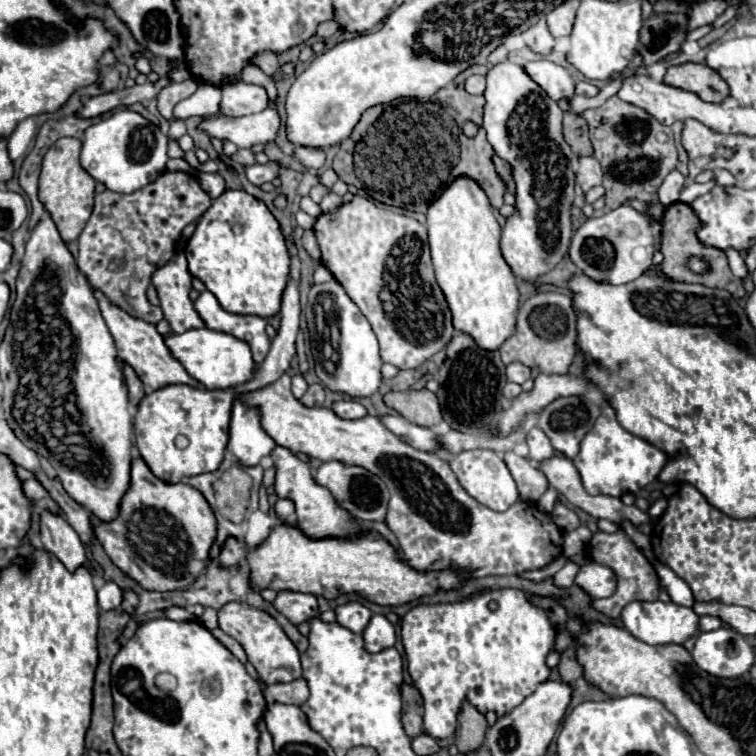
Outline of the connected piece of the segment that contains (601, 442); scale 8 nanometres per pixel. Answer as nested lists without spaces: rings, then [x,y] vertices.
[[[602,402],[602,416],[596,420],[594,428],[584,436],[580,444],[580,454],[572,462],[578,468],[588,494],[622,496],[626,492],[634,494],[646,484],[650,484],[668,462],[668,456],[650,442],[626,432],[618,424],[610,404]]]

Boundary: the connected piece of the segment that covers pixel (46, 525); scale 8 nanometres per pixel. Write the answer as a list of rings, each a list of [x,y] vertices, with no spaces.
[[[50,510],[40,514],[40,540],[44,548],[52,552],[68,570],[76,570],[86,564],[84,546],[62,514],[54,514]]]

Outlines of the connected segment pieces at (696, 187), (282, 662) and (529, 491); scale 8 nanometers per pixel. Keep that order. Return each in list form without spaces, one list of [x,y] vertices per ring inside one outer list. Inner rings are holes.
[[[712,178],[710,182],[706,182],[706,184],[688,184],[686,188],[682,188],[682,192],[680,192],[680,200],[682,202],[690,202],[690,200],[694,200],[696,196],[702,196],[702,194],[706,194],[706,192],[710,192],[712,188],[716,186],[716,180]]]
[[[228,602],[218,610],[218,622],[220,628],[230,634],[236,642],[242,644],[242,648],[248,654],[248,660],[256,668],[260,682],[264,686],[278,684],[278,682],[292,682],[300,678],[302,668],[300,668],[300,654],[292,640],[284,634],[284,630],[274,622],[274,618],[258,608],[252,608],[242,602]]]
[[[506,452],[504,462],[516,482],[516,488],[518,488],[518,494],[522,500],[536,502],[550,488],[546,476],[540,472],[540,468],[532,466],[532,462],[528,458],[522,458],[514,452]]]

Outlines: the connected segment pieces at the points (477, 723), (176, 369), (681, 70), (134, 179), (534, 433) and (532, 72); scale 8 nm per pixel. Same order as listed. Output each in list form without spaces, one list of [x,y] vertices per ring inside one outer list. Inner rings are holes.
[[[466,702],[458,714],[458,730],[454,736],[454,744],[462,754],[474,752],[484,744],[486,728],[488,728],[486,718]]]
[[[92,288],[94,298],[98,300],[102,318],[114,338],[114,346],[118,350],[118,358],[132,366],[134,372],[138,374],[138,378],[142,380],[142,384],[146,384],[152,390],[158,390],[162,386],[168,384],[190,384],[190,386],[198,386],[198,382],[194,378],[188,376],[188,372],[182,368],[182,364],[170,354],[170,350],[164,346],[162,336],[156,332],[156,328],[144,320],[138,320],[134,316],[130,316],[128,312],[124,312],[122,308],[118,308],[116,304],[112,304],[104,292],[98,292],[98,288]]]
[[[680,64],[670,66],[664,74],[664,84],[670,84],[674,88],[682,88],[688,92],[698,94],[706,102],[722,102],[728,98],[728,86],[720,78],[720,74],[706,64]]]
[[[126,108],[102,118],[84,132],[80,162],[82,168],[108,190],[130,194],[150,184],[150,180],[156,180],[166,170],[166,148],[168,136],[164,136],[156,124],[148,122],[138,112]]]
[[[540,428],[528,430],[528,448],[530,448],[528,458],[534,460],[534,462],[544,462],[544,460],[556,456],[556,452],[554,452],[548,436]]]
[[[536,60],[524,64],[526,74],[552,98],[572,98],[574,96],[574,80],[566,74],[566,70],[550,60]]]

